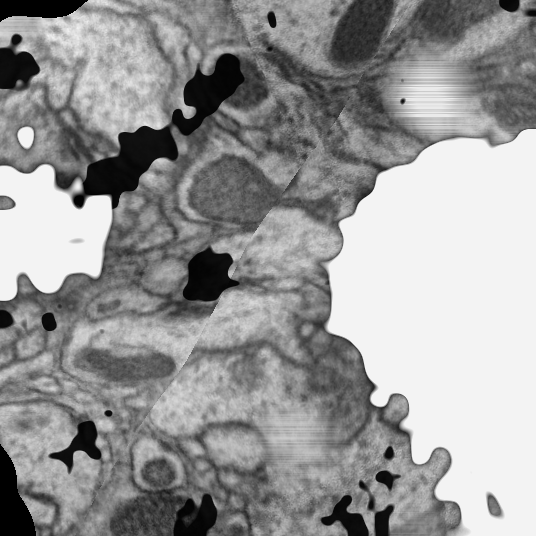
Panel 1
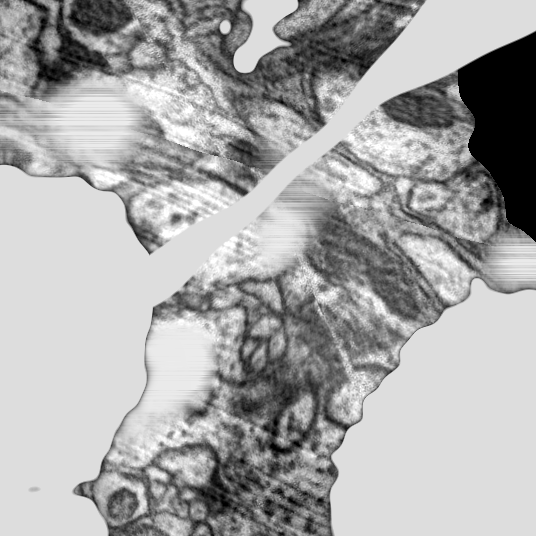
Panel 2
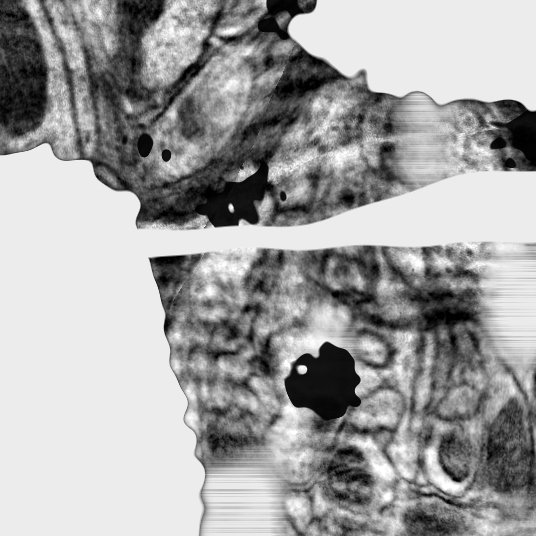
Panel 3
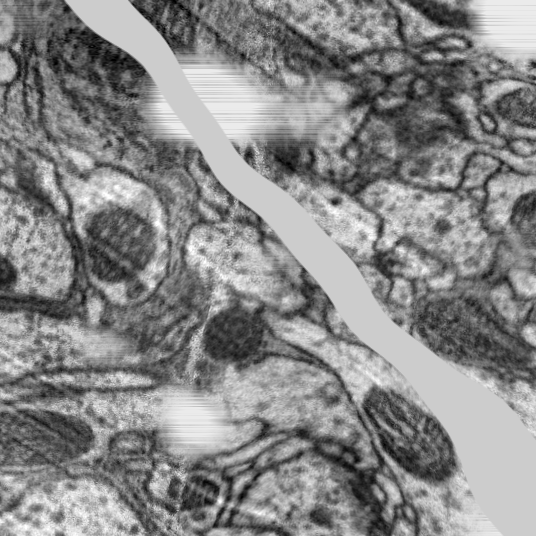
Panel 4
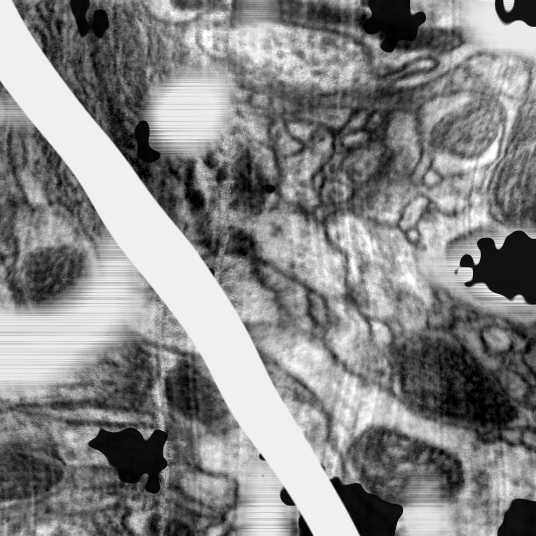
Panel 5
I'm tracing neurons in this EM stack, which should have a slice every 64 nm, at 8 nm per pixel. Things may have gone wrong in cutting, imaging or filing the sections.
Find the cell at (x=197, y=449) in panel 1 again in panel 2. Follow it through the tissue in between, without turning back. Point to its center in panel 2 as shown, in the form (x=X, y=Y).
(x=152, y=472)

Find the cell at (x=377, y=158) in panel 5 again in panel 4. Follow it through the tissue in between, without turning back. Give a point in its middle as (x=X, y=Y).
(x=388, y=102)

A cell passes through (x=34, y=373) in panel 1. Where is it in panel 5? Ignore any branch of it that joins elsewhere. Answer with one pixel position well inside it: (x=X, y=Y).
(x=498, y=342)

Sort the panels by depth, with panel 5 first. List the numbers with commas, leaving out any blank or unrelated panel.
5, 4, 3, 2, 1

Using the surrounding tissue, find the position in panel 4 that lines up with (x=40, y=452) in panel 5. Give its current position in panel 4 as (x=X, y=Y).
(x=70, y=420)

